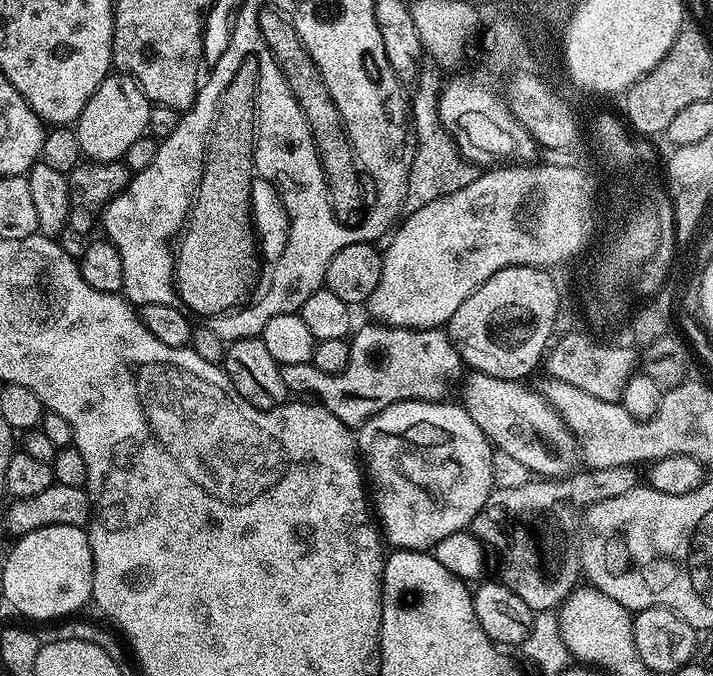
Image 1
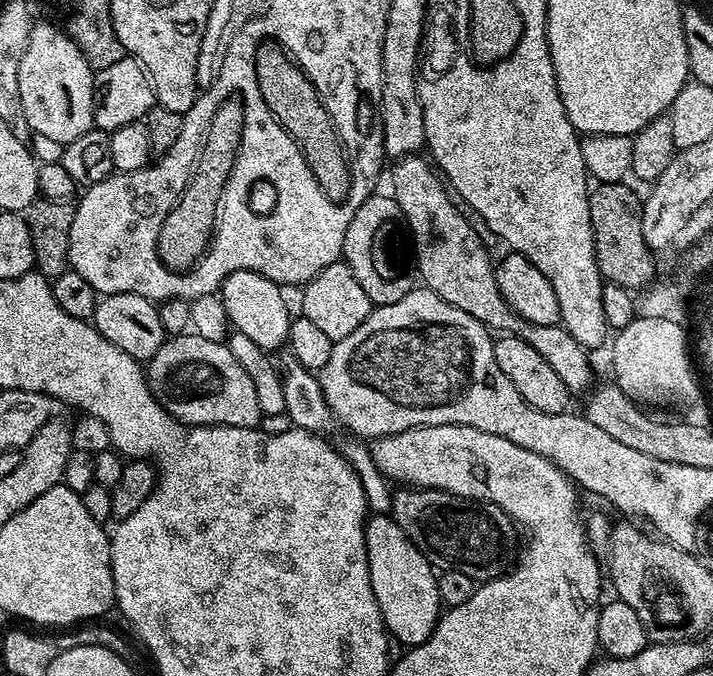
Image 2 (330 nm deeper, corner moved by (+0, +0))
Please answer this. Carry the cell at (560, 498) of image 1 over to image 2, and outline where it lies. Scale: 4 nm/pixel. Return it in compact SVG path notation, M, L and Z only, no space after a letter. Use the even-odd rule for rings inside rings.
M400 486L392 492L392 510L390 513L392 519L398 522L398 526L402 526L402 530L406 534L406 538L410 538L410 542L414 542L414 546L418 546L418 550L427 558L433 569L449 572L450 570L462 570L462 574L470 574L470 578L477 582L487 582L495 580L497 576L505 575L509 571L510 565L513 563L514 557L518 552L518 544L516 548L516 532L517 525L511 520L505 512L497 504L487 504L484 500L467 500L461 496L455 496L449 492L443 492L437 488L414 488L411 486Z

